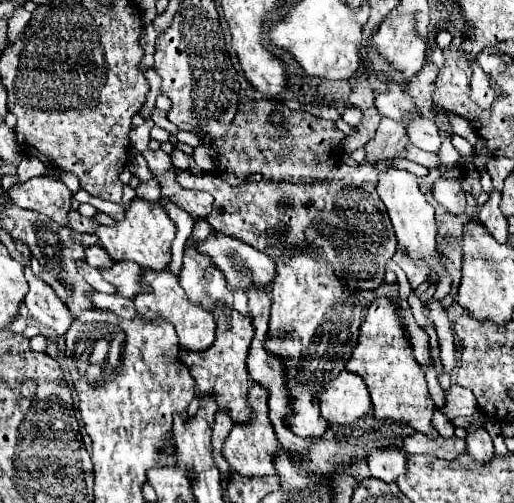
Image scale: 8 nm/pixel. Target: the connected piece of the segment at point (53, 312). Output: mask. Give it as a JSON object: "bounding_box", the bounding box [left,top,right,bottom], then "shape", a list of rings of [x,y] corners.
{"bounding_box":[24,266,74,336],"shape":[[[28,266],[24,268],[24,274],[30,284],[30,292],[26,296],[26,308],[30,316],[40,324],[52,328],[58,336],[64,336],[70,324],[74,322],[68,306],[56,296],[52,286],[34,276],[34,272]]]}

